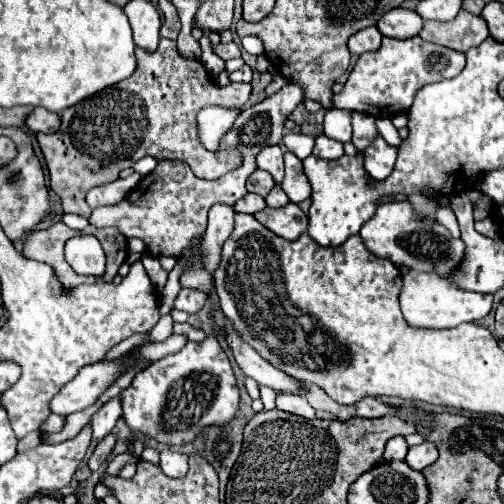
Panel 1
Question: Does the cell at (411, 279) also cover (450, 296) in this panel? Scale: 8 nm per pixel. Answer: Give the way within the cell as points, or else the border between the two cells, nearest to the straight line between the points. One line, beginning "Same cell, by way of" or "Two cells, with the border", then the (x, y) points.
Same cell, by way of (428, 291)

